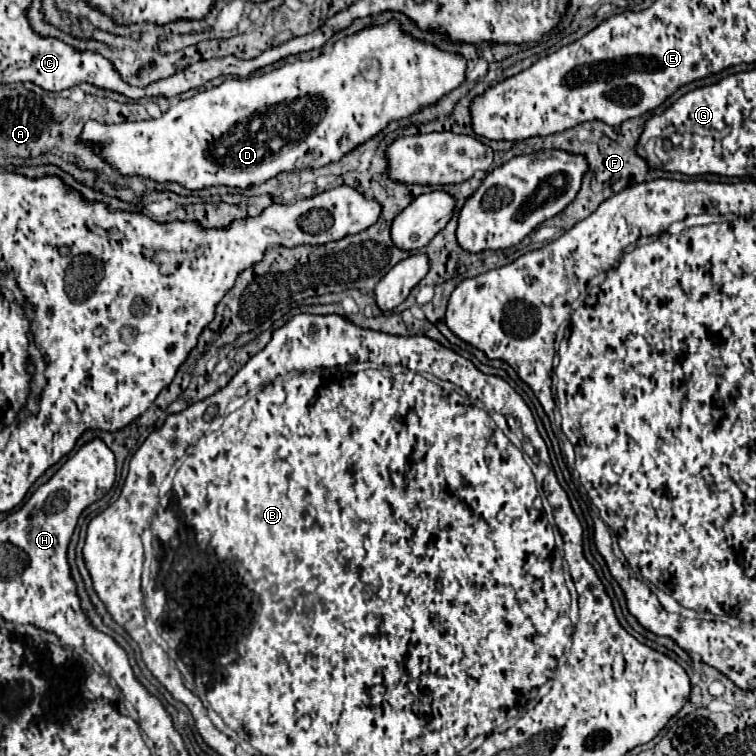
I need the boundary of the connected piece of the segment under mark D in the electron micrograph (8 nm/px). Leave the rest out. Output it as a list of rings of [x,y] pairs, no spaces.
[[[389,19],[381,25],[367,25],[345,41],[337,41],[331,53],[321,53],[315,59],[297,59],[269,73],[227,79],[213,89],[199,91],[171,105],[159,119],[119,125],[87,121],[81,139],[99,143],[99,155],[113,163],[123,175],[141,175],[157,183],[177,181],[187,189],[211,185],[243,189],[263,183],[283,171],[313,169],[339,161],[353,147],[377,135],[389,121],[409,117],[417,109],[437,103],[443,95],[459,87],[465,79],[465,69],[467,61],[463,55],[419,41],[403,31],[397,19]]]

